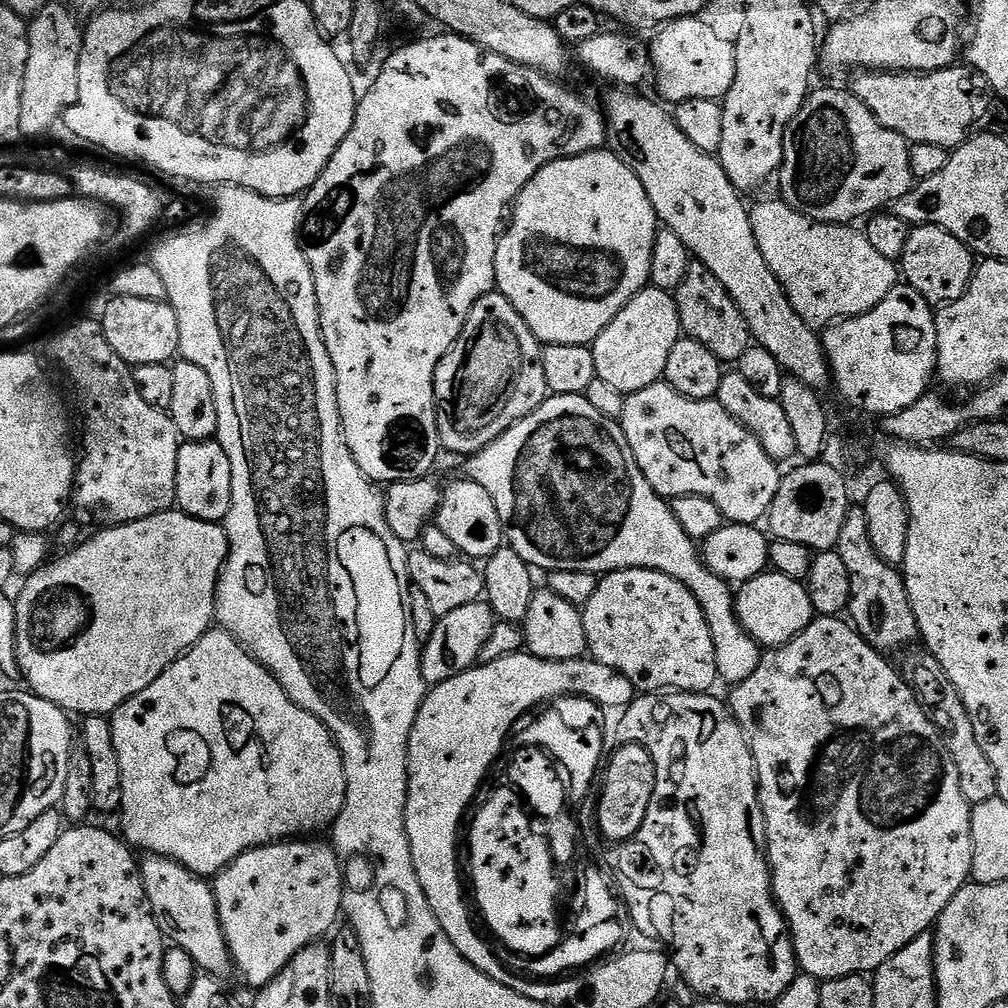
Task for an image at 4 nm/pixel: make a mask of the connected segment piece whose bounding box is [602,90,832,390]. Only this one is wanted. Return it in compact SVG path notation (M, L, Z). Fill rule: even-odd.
M632 90L620 91L624 92L610 93L604 104L602 103L604 123L608 125L606 144L619 160L626 162L626 166L630 166L634 174L638 174L638 182L646 186L646 194L654 206L657 221L678 234L678 238L686 242L689 253L704 264L706 270L710 270L710 274L714 274L714 278L722 282L722 286L726 286L726 294L734 298L753 341L759 347L770 350L770 354L778 358L791 379L801 380L806 386L817 390L829 387L832 384L832 374L828 367L828 355L824 352L824 341L817 329L809 326L796 313L778 278L774 278L774 270L766 266L766 258L762 258L762 250L758 250L758 242L754 238L749 205L740 201L743 200L741 193L730 182L719 159L698 150L698 146L694 146L694 142L690 142L690 138L686 138L686 134L678 130L675 115L663 103L655 99L647 100L644 96L635 96L632 93L635 91Z

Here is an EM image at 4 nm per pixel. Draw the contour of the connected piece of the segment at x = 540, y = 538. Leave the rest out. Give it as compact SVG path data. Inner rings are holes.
M549 395L544 404L538 406L538 410L534 410L526 418L522 418L514 426L507 428L491 446L482 449L481 452L473 452L471 456L467 457L466 464L468 464L467 479L478 482L478 486L482 486L482 490L486 490L486 494L490 494L494 498L494 506L498 506L498 518L504 524L504 535L507 543L533 569L539 570L541 568L541 573L544 574L558 570L582 570L583 572L607 574L625 572L627 568L645 568L666 574L686 585L694 594L694 598L698 598L698 606L702 606L704 617L710 626L710 638L714 638L717 677L723 683L725 680L728 686L735 686L746 678L750 678L750 674L754 674L762 655L762 648L756 643L755 638L744 629L736 616L736 598L733 585L718 578L718 574L714 574L706 567L697 541L691 540L686 534L686 530L682 530L682 526L678 526L678 518L674 518L671 503L665 497L657 494L650 486L650 482L646 482L642 470L638 470L634 450L630 450L630 442L626 442L626 434L620 429L619 423L598 414L598 410L594 410L594 406L590 406L590 402L585 396Z

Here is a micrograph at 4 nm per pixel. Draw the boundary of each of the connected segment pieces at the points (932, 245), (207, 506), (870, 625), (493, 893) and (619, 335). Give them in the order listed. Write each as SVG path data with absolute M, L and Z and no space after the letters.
M933 224L913 227L906 238L906 250L898 261L899 271L906 279L907 287L918 290L922 298L933 306L952 304L968 292L968 284L974 271L974 254L954 234Z
M213 438L181 443L178 450L175 507L188 516L205 520L211 524L219 524L228 516L231 501L230 458L226 458L226 450L222 450L220 441Z
M849 507L846 522L842 522L842 534L838 534L834 550L842 562L846 562L846 570L850 573L848 612L851 623L864 637L864 641L881 654L893 654L899 648L912 646L907 644L917 643L920 631L910 606L910 598L906 594L904 577L874 550L870 542L870 525L866 523L863 507Z
M510 786L503 787L481 806L472 824L472 888L476 891L476 904L489 930L508 949L522 958L544 956L560 943L557 935L562 931L562 915L558 912L560 880L556 876L556 859L545 835L532 830L531 815L526 811L519 793Z
M651 286L644 288L613 318L610 326L606 326L606 330L602 330L602 334L598 334L598 338L592 341L590 347L594 354L596 378L625 394L637 392L651 384L661 383L666 362L670 358L670 350L674 350L674 346L681 339L680 315L676 309L675 295Z

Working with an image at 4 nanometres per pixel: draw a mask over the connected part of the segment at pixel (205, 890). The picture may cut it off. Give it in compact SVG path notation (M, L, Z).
M145 855L140 873L146 886L150 910L165 937L175 947L186 950L186 954L190 954L201 973L227 977L227 972L231 973L234 965L218 918L218 906L216 896L212 892L212 884L205 877L195 876L190 870L186 870L186 866L182 866L177 860L165 856Z

